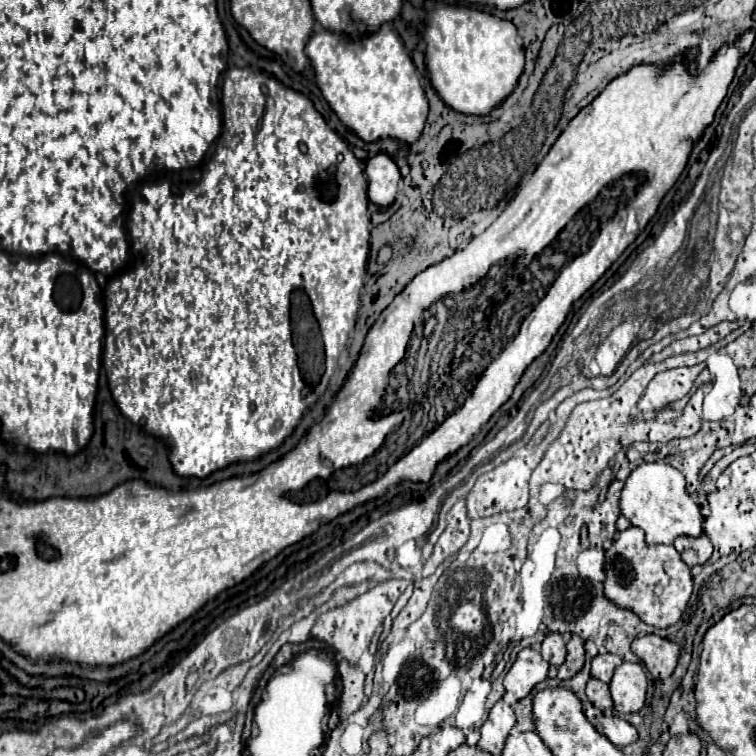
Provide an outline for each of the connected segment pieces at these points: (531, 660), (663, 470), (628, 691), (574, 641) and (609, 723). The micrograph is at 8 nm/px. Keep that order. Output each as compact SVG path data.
M523 648L503 678L503 686L517 700L525 698L535 684L547 678L549 664L541 658L537 648Z
M651 462L637 466L625 480L619 498L621 514L645 532L647 544L673 544L677 536L699 536L703 534L703 516L699 504L685 490L683 474L671 464Z
M623 662L615 668L615 674L611 678L611 696L613 708L619 714L639 712L645 704L645 692L647 676L641 664Z
M573 634L571 640L567 642L567 658L565 658L565 662L559 666L557 678L559 678L559 680L567 680L567 678L575 676L575 674L583 668L583 662L585 662L583 640L581 640L577 634Z
M599 716L599 718L592 718L593 726L607 736L617 748L623 748L627 744L633 744L637 740L637 730L635 726L631 726L627 720L617 718L617 716Z

